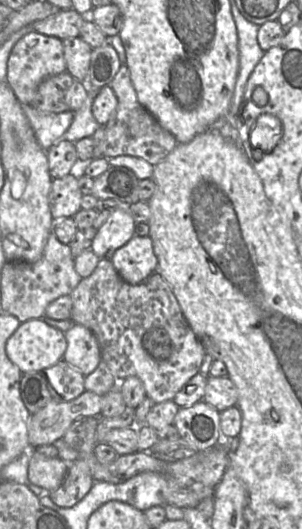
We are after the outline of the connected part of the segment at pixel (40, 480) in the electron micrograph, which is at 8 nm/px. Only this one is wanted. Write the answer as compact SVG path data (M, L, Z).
M30 449L29 481L46 492L56 490L64 481L69 464L59 458L48 458L36 449Z

